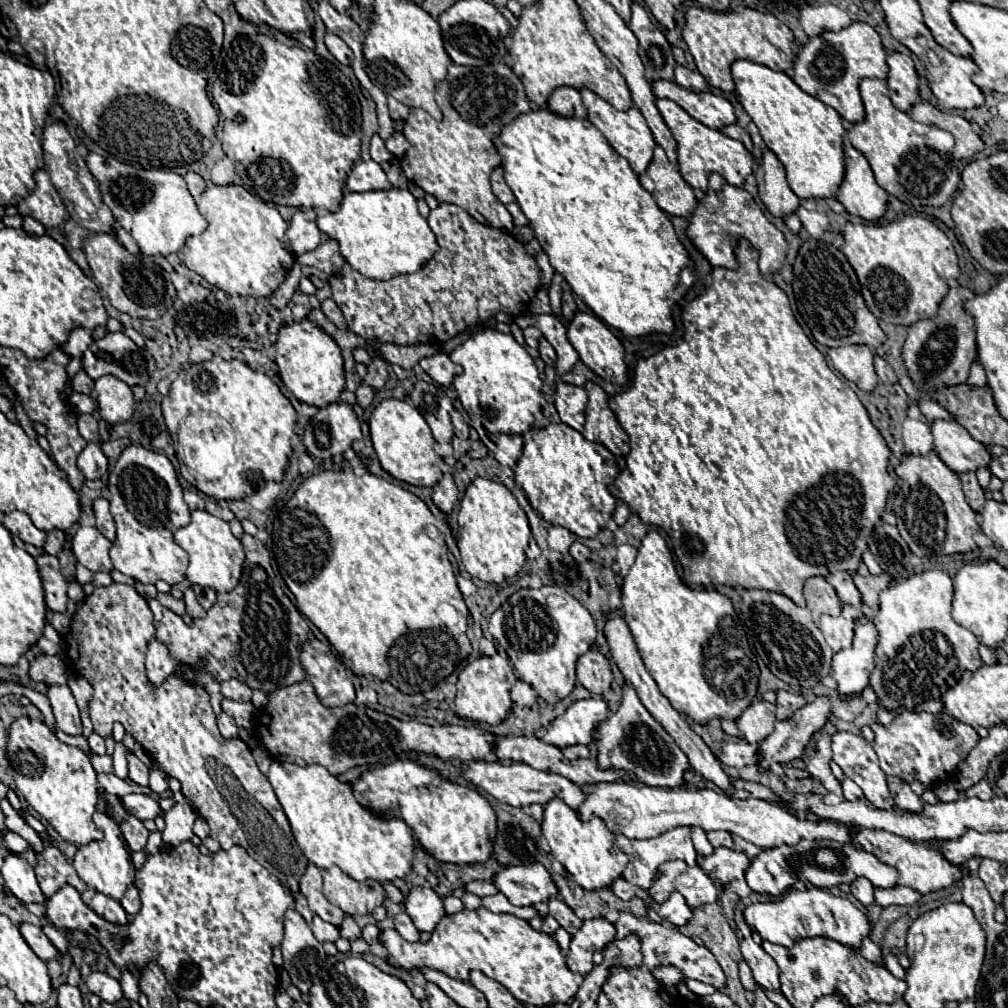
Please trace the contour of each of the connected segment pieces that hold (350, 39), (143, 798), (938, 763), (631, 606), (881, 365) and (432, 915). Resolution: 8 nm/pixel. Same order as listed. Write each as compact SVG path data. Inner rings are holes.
M320 1L318 15L322 17L326 29L338 35L356 55L356 61L362 61L362 29L352 21L352 17L338 13L328 1Z
M144 793L124 795L122 803L124 803L126 811L130 811L132 815L136 815L142 821L154 819L154 817L160 815L160 805L156 803L156 799L152 799L150 795L144 795Z
M900 713L890 725L882 725L874 721L872 725L874 731L874 749L878 756L880 768L887 776L896 776L910 783L910 779L918 779L924 785L932 787L936 781L948 781L954 779L958 763L968 755L966 745L962 745L960 737L960 725L950 719L946 713Z
M652 529L642 539L636 561L624 577L622 609L648 673L658 683L662 695L668 697L674 709L682 711L692 721L708 723L712 717L738 719L738 715L752 703L756 697L760 669L756 657L750 651L744 629L736 629L738 619L732 601L718 591L698 591L684 585L676 573L668 545L656 529Z
M874 353L874 367L876 367L876 373L878 373L880 381L884 381L884 383L896 383L898 381L894 369L878 353Z
M412 887L410 893L406 895L404 907L416 929L426 933L432 933L438 919L446 915L442 907L442 899L428 887Z

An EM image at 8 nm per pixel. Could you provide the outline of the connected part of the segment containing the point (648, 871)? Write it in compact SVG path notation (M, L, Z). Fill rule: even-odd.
M674 827L658 837L652 837L652 839L642 839L642 841L636 841L636 839L628 839L624 835L618 835L616 837L616 845L620 847L620 851L624 851L628 855L628 865L622 873L622 877L636 885L636 887L642 887L642 889L650 889L652 883L656 881L658 877L658 869L662 863L666 861L674 861L674 859L680 859L680 861L686 861L688 865L694 865L698 853L694 855L694 845L692 845L692 839L690 839L690 829L688 827Z

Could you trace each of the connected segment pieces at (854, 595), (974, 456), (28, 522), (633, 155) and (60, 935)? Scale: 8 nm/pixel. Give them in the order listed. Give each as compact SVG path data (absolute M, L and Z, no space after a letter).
M838 571L832 575L830 585L834 585L834 589L838 591L838 597L842 599L842 603L846 605L854 605L860 607L860 591L856 589L852 577L856 575L856 571Z
M936 419L932 421L934 449L940 459L954 471L976 471L990 463L990 453L986 447L970 437L970 433L956 421Z
M12 511L12 513L4 515L2 525L10 533L18 535L24 543L30 543L34 547L42 547L44 541L46 541L46 533L40 531L40 529L36 529L34 523L32 523L32 519L26 513L22 513L22 511Z
M580 89L580 95L582 95L582 101L588 109L588 119L590 123L608 139L608 143L614 147L614 151L622 157L628 159L630 167L640 175L646 171L650 159L652 159L652 151L656 147L654 143L654 137L652 137L652 131L648 129L646 125L646 119L642 117L640 109L636 107L630 107L628 111L618 111L614 109L608 101L604 101L602 97L598 97L596 93L592 93L590 89Z
M44 927L44 933L46 933L46 937L52 941L52 945L60 951L60 953L66 953L68 951L68 937L66 937L66 933L64 931L58 931L56 927Z

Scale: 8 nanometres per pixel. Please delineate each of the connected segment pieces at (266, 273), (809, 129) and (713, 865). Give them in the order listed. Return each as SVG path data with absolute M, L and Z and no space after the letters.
M208 183L198 201L198 211L208 221L208 229L186 241L180 251L182 263L228 295L270 297L294 265L294 253L284 243L288 223L276 205L262 201L240 185L220 187Z
M738 59L732 63L738 101L756 123L766 147L786 169L788 185L800 199L832 197L844 177L842 117L820 99L804 93L786 73Z
M718 847L718 849L714 849L712 855L700 859L700 867L708 875L718 875L718 879L722 879L722 883L728 885L734 879L742 881L744 871L750 867L750 859L744 851Z

